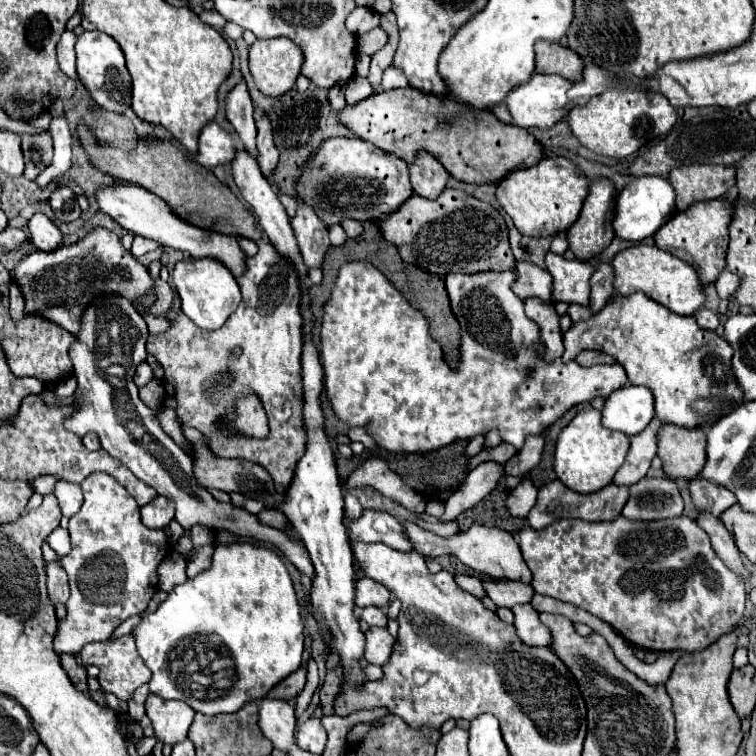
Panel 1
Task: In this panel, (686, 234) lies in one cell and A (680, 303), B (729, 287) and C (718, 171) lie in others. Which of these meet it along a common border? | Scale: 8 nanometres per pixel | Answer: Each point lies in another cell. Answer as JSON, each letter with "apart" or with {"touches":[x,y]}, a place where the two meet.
{"A":{"touches":[684,261]},"B":{"touches":[720,274]},"C":{"touches":[698,202]}}

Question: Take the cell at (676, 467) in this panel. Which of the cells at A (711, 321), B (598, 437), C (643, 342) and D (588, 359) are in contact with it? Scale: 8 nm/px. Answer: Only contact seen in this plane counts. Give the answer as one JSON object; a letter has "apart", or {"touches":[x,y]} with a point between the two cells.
{"A":"apart","B":"apart","C":{"touches":[684,426]},"D":"apart"}

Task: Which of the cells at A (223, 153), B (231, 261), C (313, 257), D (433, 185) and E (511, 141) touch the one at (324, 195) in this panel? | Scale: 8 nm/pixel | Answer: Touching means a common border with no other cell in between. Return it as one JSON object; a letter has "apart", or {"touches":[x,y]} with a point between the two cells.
{"A":"apart","B":"apart","C":{"touches":[315,212]},"D":{"touches":[410,180]},"E":{"touches":[381,149]}}

